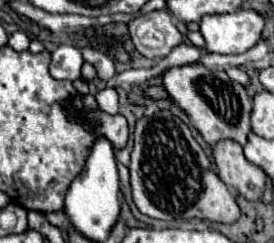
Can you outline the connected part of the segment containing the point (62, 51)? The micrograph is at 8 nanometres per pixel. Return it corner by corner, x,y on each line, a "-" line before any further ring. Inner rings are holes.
60,44
52,52
50,74
58,80
76,80
76,78
82,78
80,76
82,64
84,64
84,60
82,60
82,54
78,52
78,48
74,48
70,44

